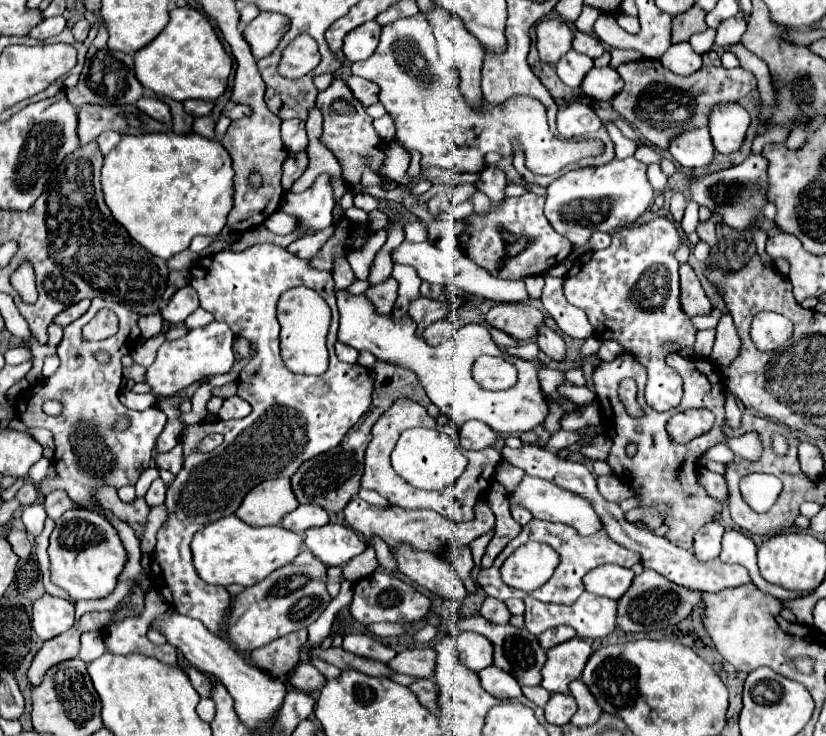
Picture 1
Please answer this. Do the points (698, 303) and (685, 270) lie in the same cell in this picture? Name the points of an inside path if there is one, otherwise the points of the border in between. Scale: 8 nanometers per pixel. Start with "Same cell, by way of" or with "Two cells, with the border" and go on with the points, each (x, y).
Same cell, by way of (689, 287)

